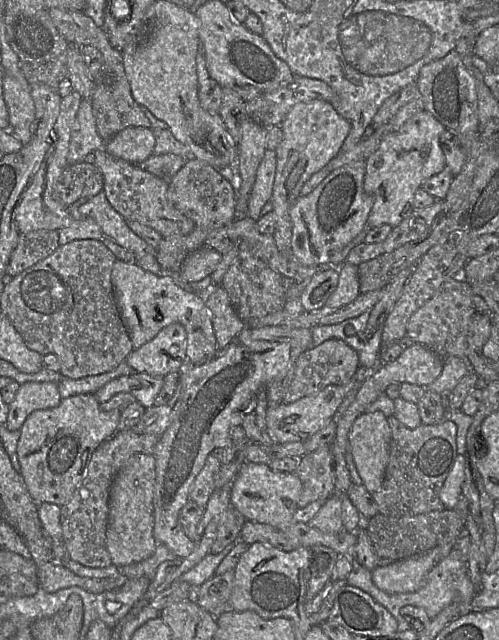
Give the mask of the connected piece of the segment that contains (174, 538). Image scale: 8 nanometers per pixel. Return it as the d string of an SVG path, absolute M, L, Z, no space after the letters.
M245 327L236 338L229 344L229 346L220 352L216 357L211 359L210 361L195 365L190 364L186 361L178 370L179 371L179 385L181 387L181 398L178 401L178 407L174 411L173 418L166 428L166 430L160 435L157 444L155 445L153 456L155 458L155 483L154 483L154 491L153 491L153 536L157 543L164 544L170 551L172 551L176 557L187 557L191 554L194 549L194 543L191 541L187 535L184 533L182 526L179 522L179 513L182 507L186 504L189 499L189 492L191 485L197 474L200 472L202 467L205 464L207 456L211 453L211 451L216 447L224 447L227 448L231 445L232 439L229 435L229 430L231 427L238 426L242 424L242 417L245 408L251 401L251 399L263 388L266 388L269 383L275 380L282 380L287 376L290 364L290 353L291 353L291 345L287 342L277 342L277 341L266 341L266 340L255 340L251 337L249 327Z

